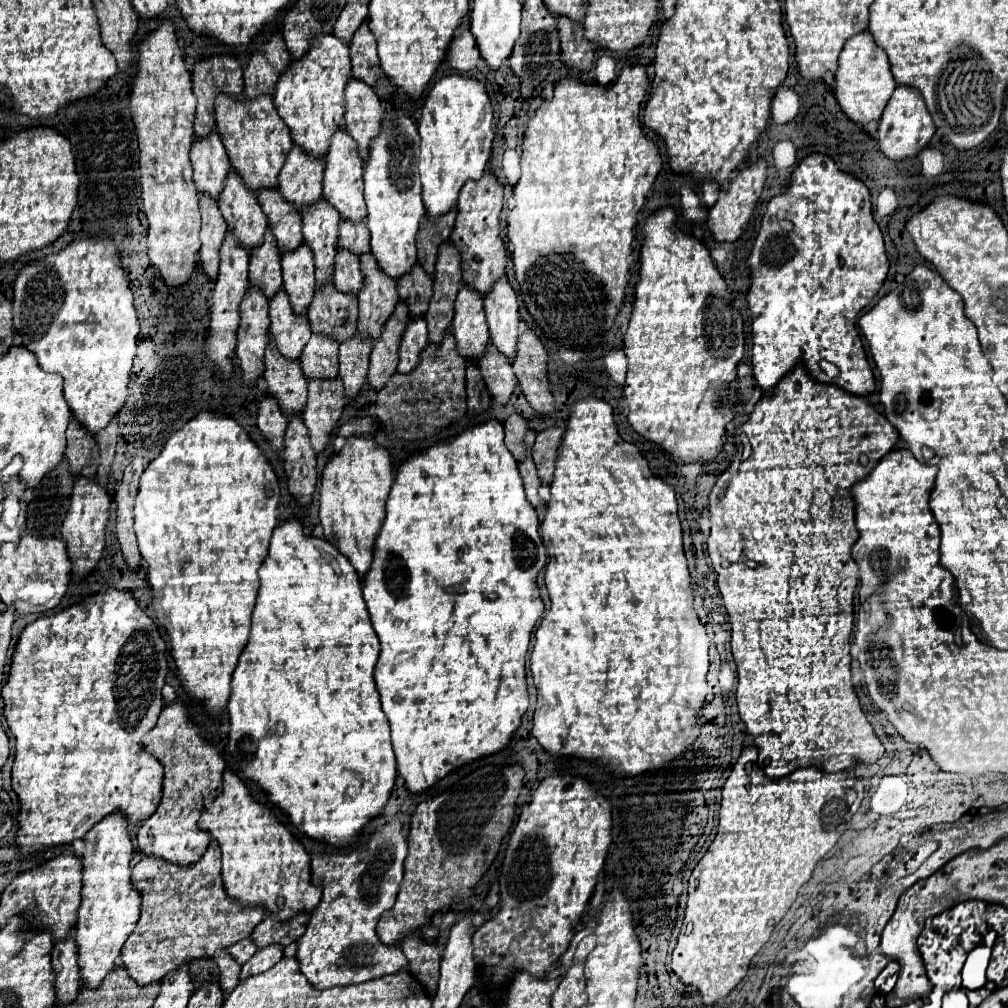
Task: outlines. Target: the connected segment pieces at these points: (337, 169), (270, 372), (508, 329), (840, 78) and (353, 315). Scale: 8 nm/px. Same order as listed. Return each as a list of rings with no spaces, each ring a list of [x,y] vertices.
[[[344,129],[336,131],[332,137],[330,151],[324,159],[324,199],[340,213],[342,221],[360,223],[366,219],[366,203],[362,197],[362,191],[364,191],[362,167],[364,167],[364,161],[358,155],[356,141],[352,141],[352,137]]]
[[[272,337],[266,349],[266,373],[264,379],[272,397],[276,397],[280,409],[288,417],[302,415],[308,399],[308,381],[300,369],[298,361],[288,361],[276,349]]]
[[[508,279],[498,281],[484,297],[484,313],[490,329],[490,341],[502,355],[512,363],[516,357],[516,343],[520,337],[520,317],[516,291],[510,287]]]
[[[864,31],[858,33],[856,37],[850,37],[840,53],[840,65],[836,71],[836,93],[834,93],[846,117],[858,123],[860,127],[866,127],[870,121],[878,121],[894,89],[896,83],[892,81],[892,73],[888,69],[888,57],[884,57],[884,51],[878,45],[874,45],[872,35]]]
[[[324,285],[324,289],[318,289],[314,295],[308,309],[308,321],[314,333],[344,343],[356,333],[358,299],[338,293],[334,285]]]

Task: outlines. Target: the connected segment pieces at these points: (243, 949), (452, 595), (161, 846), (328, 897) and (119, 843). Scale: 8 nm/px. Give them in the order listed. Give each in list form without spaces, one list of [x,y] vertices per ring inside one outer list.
[[[248,937],[246,941],[238,941],[236,945],[228,947],[228,953],[236,959],[238,965],[244,965],[256,951],[258,951],[258,949],[256,949],[256,945],[252,945],[252,939],[250,939],[250,937]]]
[[[488,421],[460,433],[458,437],[438,443],[424,453],[412,455],[398,467],[396,481],[386,501],[386,519],[382,533],[376,539],[372,569],[364,577],[364,601],[370,613],[372,627],[380,639],[380,657],[376,663],[376,687],[382,699],[382,709],[392,727],[392,745],[398,763],[398,775],[404,779],[410,793],[424,793],[434,787],[448,773],[508,747],[516,729],[520,727],[522,715],[528,709],[526,691],[526,653],[532,637],[532,629],[544,611],[544,603],[536,585],[536,575],[544,567],[548,555],[538,531],[538,515],[526,501],[522,477],[518,465],[504,445],[504,431],[498,421]]]
[[[170,703],[162,709],[158,725],[144,737],[146,751],[164,765],[164,795],[156,813],[142,823],[136,835],[136,851],[164,859],[174,865],[192,865],[202,859],[212,841],[208,831],[198,827],[198,819],[204,813],[208,801],[220,793],[224,759],[218,749],[204,739],[204,733],[188,721],[186,707],[182,703]]]
[[[398,821],[386,823],[370,837],[370,845],[358,843],[356,847],[346,849],[346,851],[336,851],[330,855],[318,853],[312,857],[312,883],[322,885],[322,901],[312,911],[306,933],[298,939],[296,959],[300,963],[300,971],[306,975],[306,979],[310,981],[314,989],[328,989],[336,985],[356,985],[362,981],[398,973],[400,969],[408,969],[406,955],[396,947],[384,945],[376,937],[376,925],[382,913],[394,907],[398,887],[402,881],[404,859],[408,855],[408,849],[406,849],[408,845],[406,845],[404,835],[406,831]]]
[[[120,813],[108,815],[96,827],[92,827],[84,839],[86,853],[82,861],[82,905],[76,923],[76,945],[78,945],[78,967],[80,981],[98,989],[104,977],[116,967],[116,959],[126,937],[134,931],[140,917],[140,897],[130,883],[130,859],[134,853],[130,839],[132,825]]]

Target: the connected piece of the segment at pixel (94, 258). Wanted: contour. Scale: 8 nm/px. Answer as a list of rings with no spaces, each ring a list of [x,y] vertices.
[[[76,239],[74,243],[70,243],[64,251],[48,255],[42,261],[36,261],[28,267],[22,269],[22,273],[18,275],[16,283],[14,283],[14,301],[12,301],[12,311],[14,311],[14,329],[18,333],[16,337],[16,345],[26,347],[28,351],[32,349],[32,353],[38,359],[38,365],[48,371],[48,373],[58,373],[64,379],[64,399],[68,403],[68,407],[72,409],[74,419],[92,435],[96,435],[98,431],[102,431],[118,413],[120,409],[126,405],[126,397],[128,397],[128,383],[130,383],[130,369],[132,369],[132,359],[136,355],[136,339],[138,339],[138,319],[136,319],[136,311],[134,311],[134,297],[132,291],[128,287],[126,275],[120,267],[120,255],[116,253],[114,241],[112,239]]]

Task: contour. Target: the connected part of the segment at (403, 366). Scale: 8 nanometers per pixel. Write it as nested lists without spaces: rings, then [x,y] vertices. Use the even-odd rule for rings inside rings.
[[[410,321],[402,343],[400,343],[400,363],[398,363],[398,371],[400,373],[410,373],[416,369],[418,361],[420,361],[420,353],[426,349],[428,345],[428,331],[426,331],[426,321]]]

